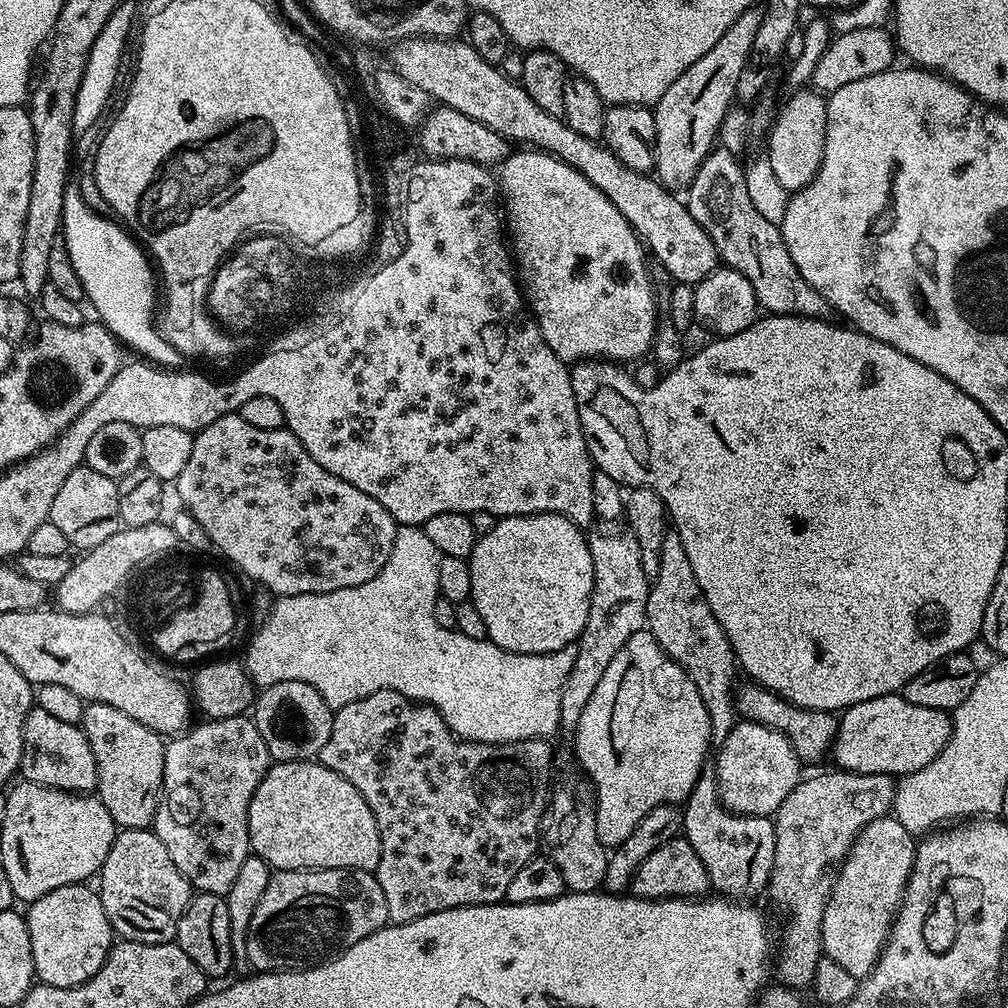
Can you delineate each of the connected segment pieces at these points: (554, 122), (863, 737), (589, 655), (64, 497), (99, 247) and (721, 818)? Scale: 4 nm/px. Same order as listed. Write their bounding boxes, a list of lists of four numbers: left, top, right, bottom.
[[390,36,721,286],[830,694,952,778],[560,526,650,734],[48,466,120,550],[62,187,182,369],[683,775,776,898]]

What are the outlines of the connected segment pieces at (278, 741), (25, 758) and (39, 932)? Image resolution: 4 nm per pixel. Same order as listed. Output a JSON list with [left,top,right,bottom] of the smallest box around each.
[[254,682,334,761],[18,706,95,794],[26,884,114,986]]

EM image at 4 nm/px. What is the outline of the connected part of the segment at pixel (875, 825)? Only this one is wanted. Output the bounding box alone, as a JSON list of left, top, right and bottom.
[820,814,917,978]

